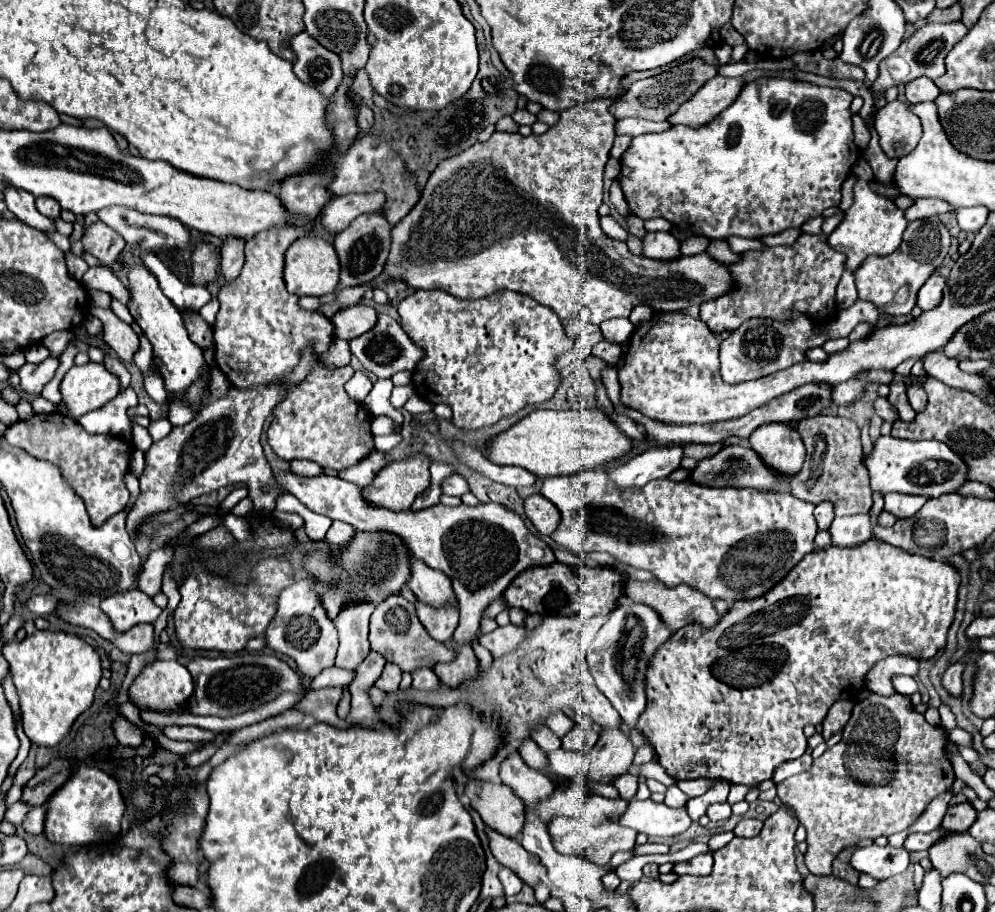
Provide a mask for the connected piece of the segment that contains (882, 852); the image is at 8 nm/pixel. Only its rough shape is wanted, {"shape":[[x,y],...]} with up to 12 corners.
{"shape":[[858,847],[848,861],[878,881],[906,871],[904,847]]}

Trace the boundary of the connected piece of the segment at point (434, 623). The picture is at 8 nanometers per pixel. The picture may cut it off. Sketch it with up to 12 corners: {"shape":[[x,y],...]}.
{"shape":[[428,609],[416,615],[430,637],[446,643],[458,625],[456,609]]}

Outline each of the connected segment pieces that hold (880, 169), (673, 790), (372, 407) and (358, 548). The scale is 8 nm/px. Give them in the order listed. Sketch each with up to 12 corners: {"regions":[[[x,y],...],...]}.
{"regions":[[[878,133],[864,151],[874,177],[894,185],[892,173],[898,159],[890,159],[878,147]],[[676,785],[668,787],[666,803],[668,807],[686,807],[688,795]],[[378,379],[360,403],[370,415],[404,417],[390,405],[392,381]],[[356,531],[302,557],[328,617],[380,603],[410,579],[410,549]]]}

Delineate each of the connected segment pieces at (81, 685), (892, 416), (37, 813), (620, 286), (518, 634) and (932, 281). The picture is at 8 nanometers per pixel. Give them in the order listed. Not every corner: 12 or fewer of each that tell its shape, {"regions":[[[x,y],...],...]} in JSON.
{"regions":[[[64,631],[2,647],[24,733],[58,745],[94,701],[98,653]],[[876,399],[874,409],[884,421],[894,423],[898,411],[888,399]],[[32,807],[22,823],[32,835],[44,831],[46,807]],[[614,97],[440,161],[384,271],[594,325],[734,289],[602,233]],[[516,625],[498,627],[482,635],[494,659],[516,651],[526,629]],[[932,273],[918,291],[922,311],[942,301],[946,279]]]}

